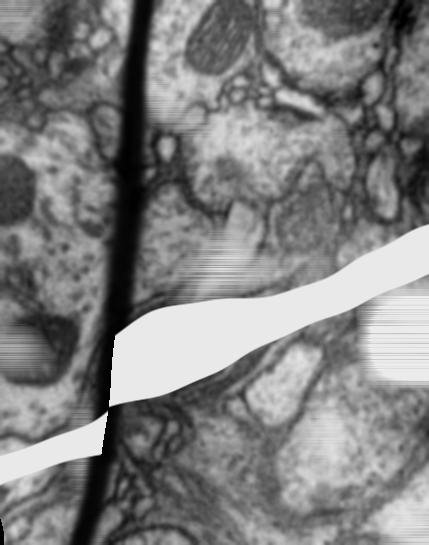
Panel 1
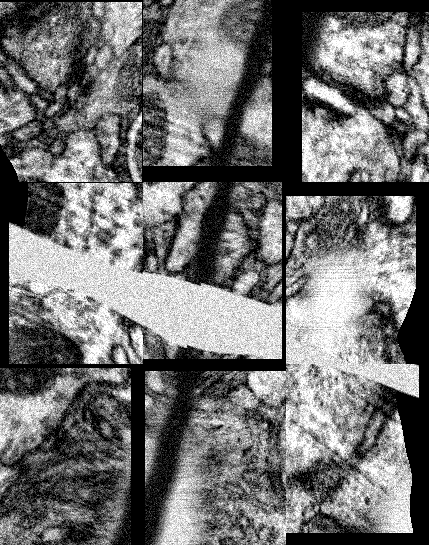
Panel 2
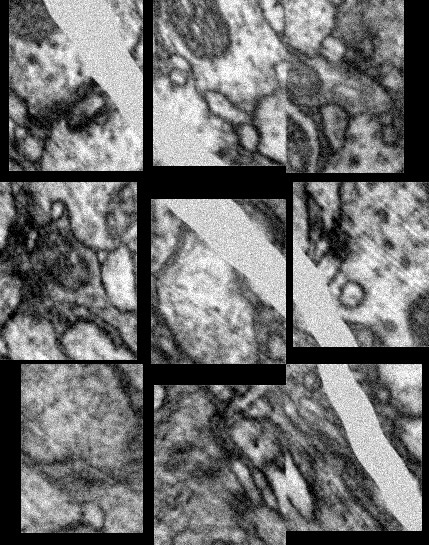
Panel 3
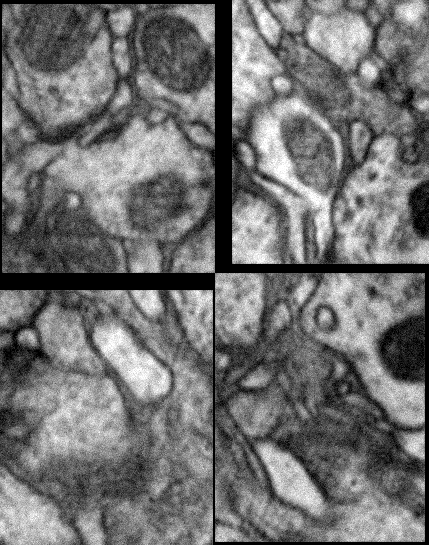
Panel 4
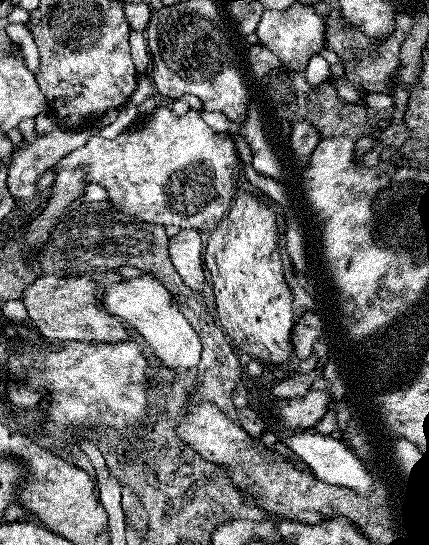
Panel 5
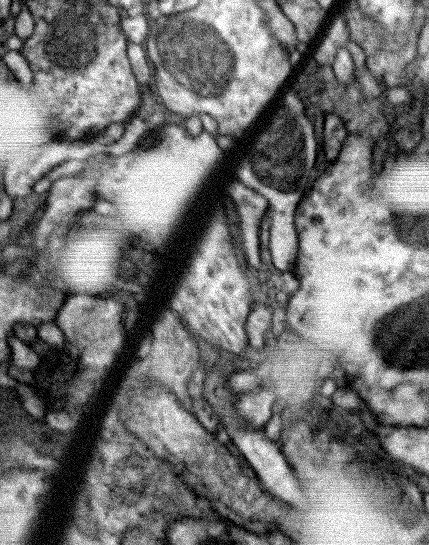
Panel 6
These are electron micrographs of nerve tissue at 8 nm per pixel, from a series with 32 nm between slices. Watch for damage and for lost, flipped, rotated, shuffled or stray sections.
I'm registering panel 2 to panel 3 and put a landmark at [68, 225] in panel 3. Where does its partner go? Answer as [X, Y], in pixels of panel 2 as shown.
[328, 200]

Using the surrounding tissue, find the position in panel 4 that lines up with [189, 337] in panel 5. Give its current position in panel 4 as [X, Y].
[158, 368]

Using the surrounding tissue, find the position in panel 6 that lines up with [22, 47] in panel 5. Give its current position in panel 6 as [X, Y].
[17, 71]

